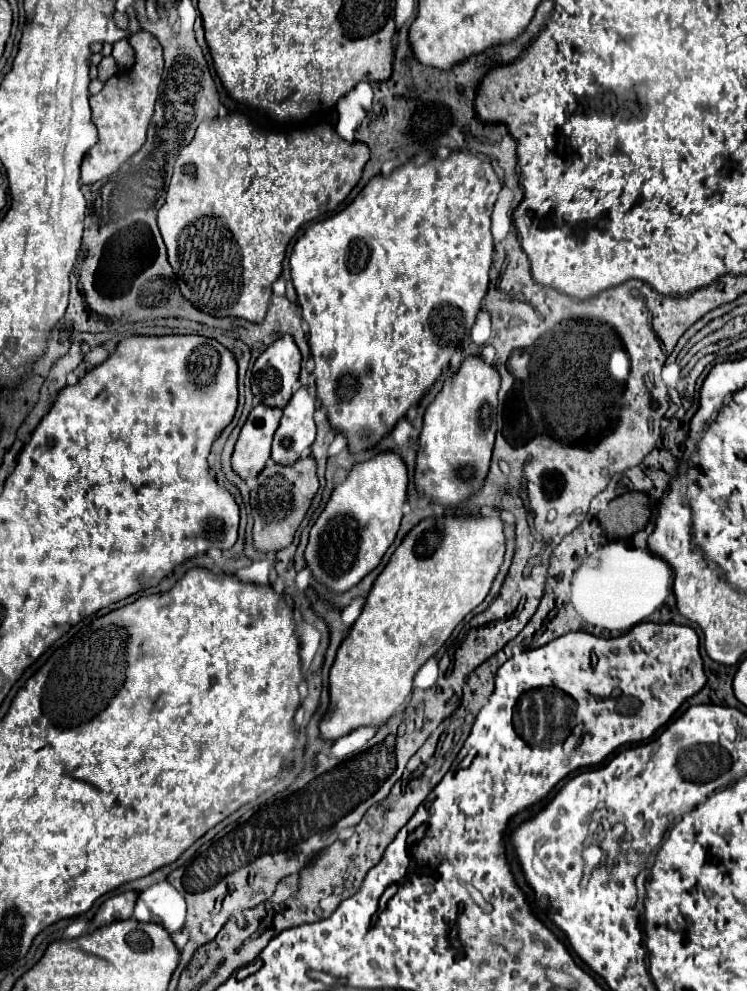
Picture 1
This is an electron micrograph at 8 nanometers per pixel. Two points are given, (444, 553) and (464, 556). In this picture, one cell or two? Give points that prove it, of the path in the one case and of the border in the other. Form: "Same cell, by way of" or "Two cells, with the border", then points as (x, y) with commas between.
Same cell, by way of (454, 560)

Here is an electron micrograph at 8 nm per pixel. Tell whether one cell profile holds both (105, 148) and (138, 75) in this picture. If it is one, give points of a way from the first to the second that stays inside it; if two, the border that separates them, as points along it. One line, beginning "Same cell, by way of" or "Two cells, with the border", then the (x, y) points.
Same cell, by way of (116, 139), (130, 124), (123, 109)

